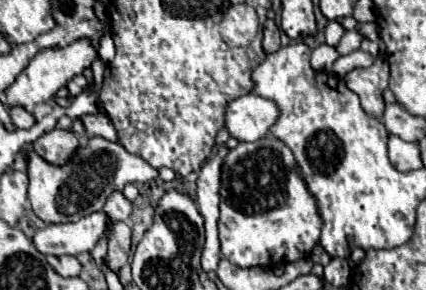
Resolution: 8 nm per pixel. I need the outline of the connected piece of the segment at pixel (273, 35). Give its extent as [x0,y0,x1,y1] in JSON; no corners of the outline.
[263,21,281,53]

